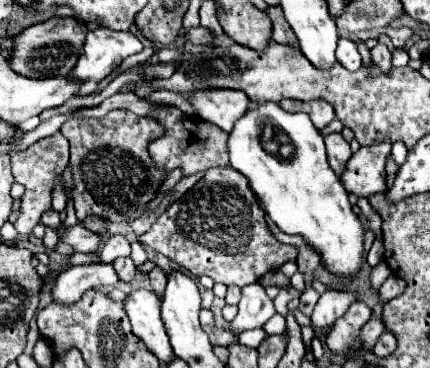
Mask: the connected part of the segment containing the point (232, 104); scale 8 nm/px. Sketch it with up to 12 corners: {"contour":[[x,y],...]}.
{"contour":[[198,89],[188,101],[226,133],[250,107],[236,89]]}

